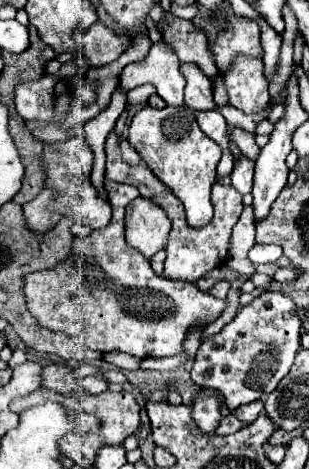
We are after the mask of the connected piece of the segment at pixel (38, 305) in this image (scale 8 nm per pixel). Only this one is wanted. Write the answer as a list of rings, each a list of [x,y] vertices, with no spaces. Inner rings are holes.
[[[106,181],[110,203],[114,203],[114,219],[106,229],[92,231],[92,235],[78,239],[72,255],[58,263],[54,269],[36,271],[26,275],[24,279],[24,295],[30,315],[38,321],[40,327],[66,333],[76,341],[88,345],[94,351],[108,353],[108,351],[124,351],[136,357],[170,357],[182,351],[182,343],[190,333],[190,327],[204,327],[210,325],[214,319],[222,315],[227,303],[225,300],[216,299],[210,293],[200,291],[192,283],[172,281],[158,277],[148,259],[142,259],[134,247],[130,247],[124,239],[124,209],[126,205],[138,197],[138,189],[126,183]]]

